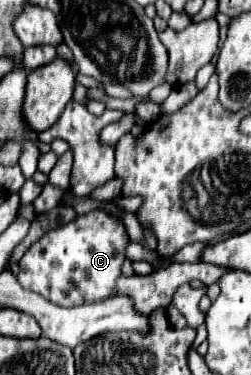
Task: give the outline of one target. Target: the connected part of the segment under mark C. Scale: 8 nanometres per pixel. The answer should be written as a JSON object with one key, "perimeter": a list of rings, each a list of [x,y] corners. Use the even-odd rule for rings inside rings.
{"perimeter":[[[94,209],[86,215],[74,217],[66,225],[50,229],[48,233],[44,233],[44,237],[40,237],[36,243],[32,243],[30,249],[24,253],[24,257],[18,263],[20,265],[18,281],[22,283],[22,287],[26,287],[30,291],[38,291],[42,297],[46,297],[52,303],[58,303],[62,307],[78,307],[78,305],[116,297],[116,291],[118,291],[116,281],[122,277],[122,265],[126,261],[128,243],[130,243],[130,237],[128,237],[124,223],[104,209]]]}

